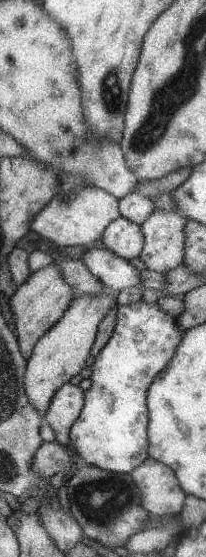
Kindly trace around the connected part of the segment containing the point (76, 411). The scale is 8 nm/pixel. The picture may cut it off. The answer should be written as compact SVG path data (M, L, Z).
M63 384L52 397L45 412L46 422L55 433L55 441L70 447L69 432L84 406L85 391L78 385Z

